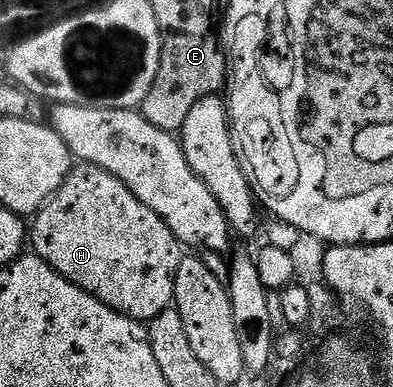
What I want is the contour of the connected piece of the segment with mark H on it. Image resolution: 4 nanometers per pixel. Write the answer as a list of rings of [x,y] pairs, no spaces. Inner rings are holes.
[[[87,164],[73,165],[72,170],[68,173],[68,179],[62,184],[62,188],[58,188],[58,192],[54,192],[54,196],[43,208],[36,211],[31,219],[30,246],[31,249],[32,246],[36,249],[33,250],[35,257],[41,258],[46,264],[50,264],[50,268],[54,268],[54,272],[61,274],[67,282],[82,288],[82,292],[90,292],[90,296],[102,300],[102,304],[114,308],[114,312],[124,314],[127,318],[133,318],[135,322],[147,324],[151,322],[154,316],[158,316],[158,312],[169,309],[173,305],[176,296],[174,284],[176,283],[178,264],[182,257],[182,243],[176,239],[174,232],[170,232],[170,228],[165,224],[163,218],[159,218],[150,208],[146,208],[146,204],[142,204],[142,200],[138,200],[134,196],[134,192],[130,192],[130,188],[126,188],[126,184],[122,184],[122,180],[110,176],[110,172],[106,172],[102,168]]]

